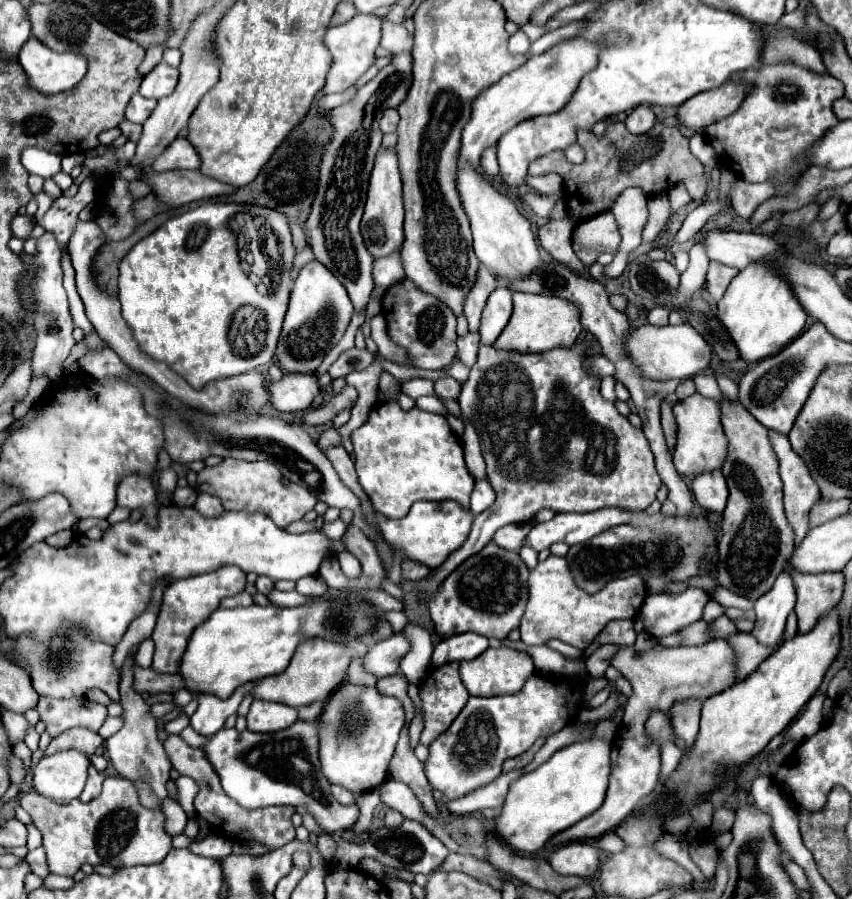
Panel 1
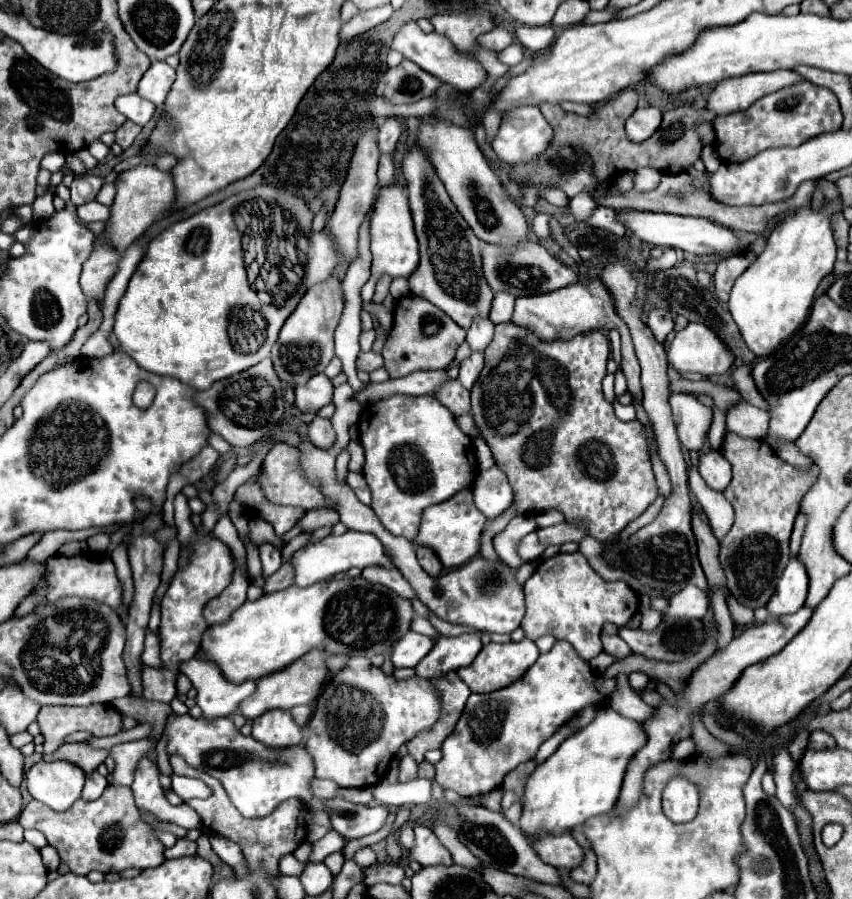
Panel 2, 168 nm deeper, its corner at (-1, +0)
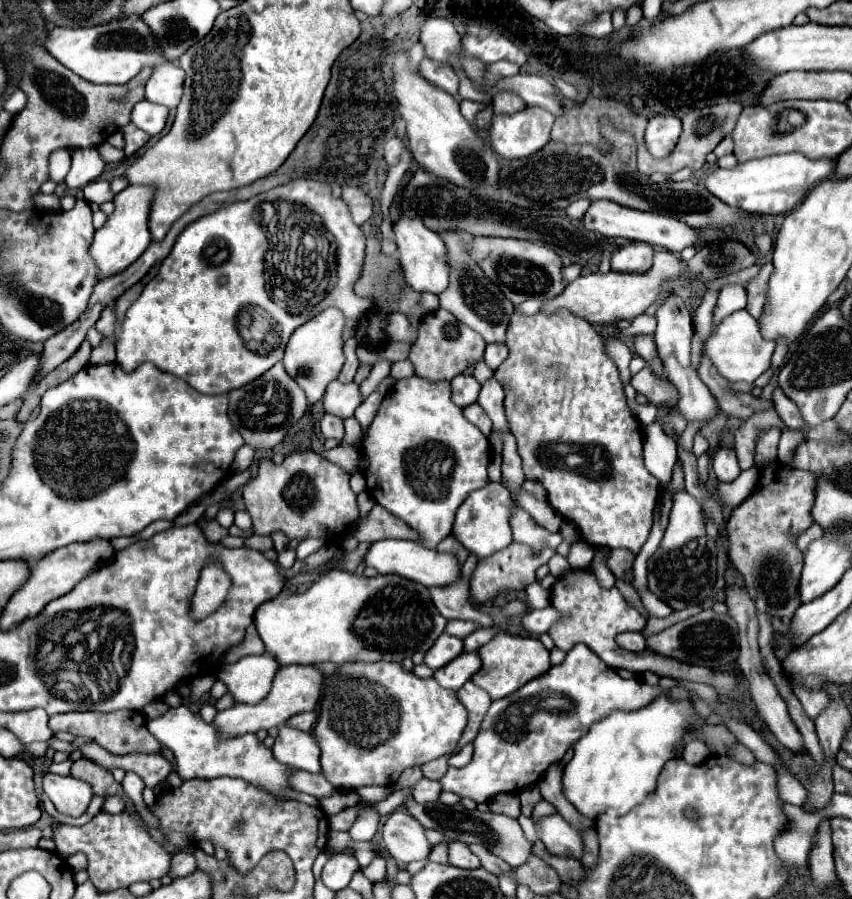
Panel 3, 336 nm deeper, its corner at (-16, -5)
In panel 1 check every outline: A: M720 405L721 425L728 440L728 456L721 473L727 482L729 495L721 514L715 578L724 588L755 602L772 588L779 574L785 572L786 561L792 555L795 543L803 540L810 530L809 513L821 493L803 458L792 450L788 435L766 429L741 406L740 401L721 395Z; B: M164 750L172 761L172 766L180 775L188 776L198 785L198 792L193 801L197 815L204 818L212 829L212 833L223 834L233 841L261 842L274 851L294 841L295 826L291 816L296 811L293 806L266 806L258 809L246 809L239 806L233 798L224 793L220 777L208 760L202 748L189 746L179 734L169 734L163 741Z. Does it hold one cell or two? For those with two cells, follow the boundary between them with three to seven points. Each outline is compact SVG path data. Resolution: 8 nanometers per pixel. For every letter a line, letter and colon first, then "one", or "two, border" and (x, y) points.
A: two, border (769, 431), (782, 483), (784, 515), (793, 530), (795, 542)
B: one

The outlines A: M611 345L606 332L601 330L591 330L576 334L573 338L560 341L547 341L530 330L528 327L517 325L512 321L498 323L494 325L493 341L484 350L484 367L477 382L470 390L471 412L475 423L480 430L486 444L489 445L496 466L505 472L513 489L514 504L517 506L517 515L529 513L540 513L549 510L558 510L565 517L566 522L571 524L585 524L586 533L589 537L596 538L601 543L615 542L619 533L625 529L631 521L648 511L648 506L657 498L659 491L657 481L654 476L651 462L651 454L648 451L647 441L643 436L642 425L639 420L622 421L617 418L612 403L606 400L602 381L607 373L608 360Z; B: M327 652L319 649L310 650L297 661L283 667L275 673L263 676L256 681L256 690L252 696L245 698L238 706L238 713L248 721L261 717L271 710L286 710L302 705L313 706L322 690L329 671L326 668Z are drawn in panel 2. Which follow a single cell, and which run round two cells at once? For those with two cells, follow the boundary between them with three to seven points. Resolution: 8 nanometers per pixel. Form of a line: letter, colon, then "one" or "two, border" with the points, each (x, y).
A: one
B: one

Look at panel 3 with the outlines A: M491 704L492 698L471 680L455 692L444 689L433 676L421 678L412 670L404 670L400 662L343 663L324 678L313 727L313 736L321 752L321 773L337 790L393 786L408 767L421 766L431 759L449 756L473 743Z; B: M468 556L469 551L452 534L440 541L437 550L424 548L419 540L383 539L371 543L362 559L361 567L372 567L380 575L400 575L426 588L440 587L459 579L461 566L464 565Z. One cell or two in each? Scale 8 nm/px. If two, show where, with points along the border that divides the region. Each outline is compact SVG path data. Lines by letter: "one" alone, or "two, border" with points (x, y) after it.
A: two, border (457, 692), (456, 698), (466, 709), (466, 721), (454, 750)
B: two, border (437, 549), (439, 552), (449, 553), (461, 565)

